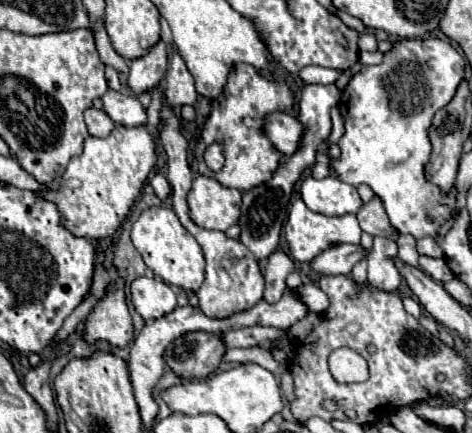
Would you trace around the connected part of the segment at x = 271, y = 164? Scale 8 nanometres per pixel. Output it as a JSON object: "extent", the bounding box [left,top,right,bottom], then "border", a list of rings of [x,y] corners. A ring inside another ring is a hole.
{"extent":[195,64,293,192],"border":[[[237,64],[233,68],[233,72],[229,74],[229,82],[227,82],[223,96],[213,99],[211,106],[211,114],[208,116],[203,132],[201,132],[195,146],[195,158],[199,162],[199,174],[215,178],[219,184],[223,184],[227,188],[237,188],[241,192],[251,190],[251,188],[267,182],[273,176],[273,172],[277,170],[281,154],[263,136],[263,122],[265,122],[265,116],[271,112],[288,112],[293,108],[293,96],[289,92],[287,84],[283,80],[271,82],[271,80],[263,78],[249,64]],[[213,140],[219,140],[225,146],[225,166],[219,172],[213,172],[203,160],[203,152]],[[261,160],[263,160],[263,170],[261,170]]]}

